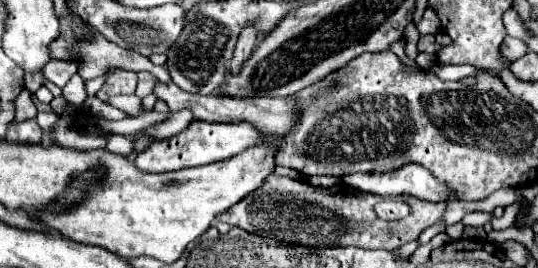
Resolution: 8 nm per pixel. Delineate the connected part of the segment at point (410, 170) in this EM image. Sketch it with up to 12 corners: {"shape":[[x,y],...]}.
{"shape":[[419,164],[383,176],[347,175],[354,190],[379,196],[407,194],[435,204],[451,192]]}

